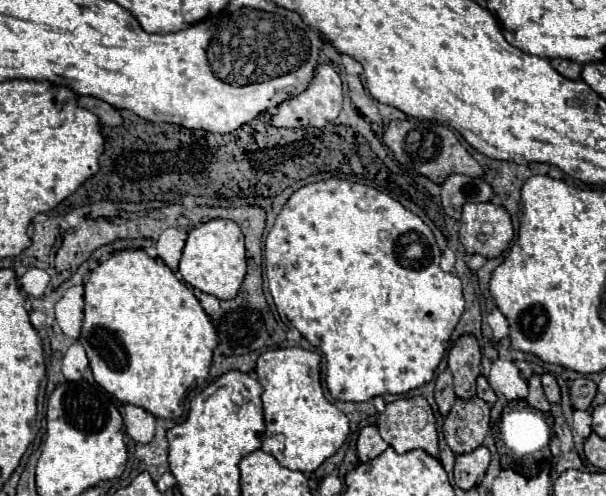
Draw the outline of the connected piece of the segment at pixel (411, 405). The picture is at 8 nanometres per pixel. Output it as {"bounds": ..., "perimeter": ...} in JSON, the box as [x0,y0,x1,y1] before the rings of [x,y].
{"bounds":[376,396,438,456],"perimeter":[[[422,396],[400,398],[400,400],[394,400],[394,402],[386,404],[386,410],[378,416],[376,426],[378,426],[378,430],[380,430],[380,436],[382,436],[398,454],[404,454],[404,452],[414,450],[414,448],[422,448],[422,450],[430,452],[432,456],[438,456],[436,418],[434,418],[434,412],[432,412],[430,404],[428,404],[426,398],[422,398]]]}

